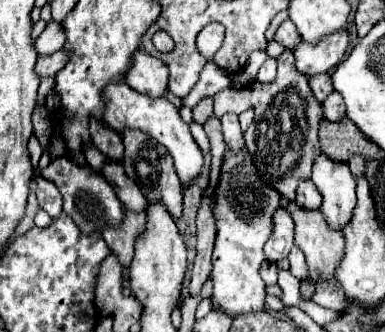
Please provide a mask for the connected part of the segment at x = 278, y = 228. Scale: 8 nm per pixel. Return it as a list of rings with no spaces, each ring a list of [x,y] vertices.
[[[278,209],[274,215],[274,233],[264,247],[266,259],[276,263],[288,257],[292,245],[294,245],[294,221],[286,209]]]

